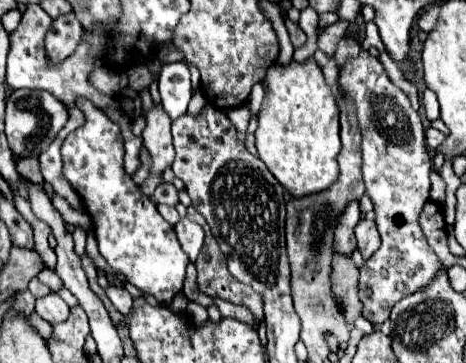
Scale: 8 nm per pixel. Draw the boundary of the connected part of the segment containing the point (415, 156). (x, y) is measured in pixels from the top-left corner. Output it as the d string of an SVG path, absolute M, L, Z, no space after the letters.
M365 49L357 57L349 57L339 71L339 89L355 105L361 131L363 181L375 205L375 223L383 239L375 255L361 267L359 277L363 317L377 327L389 319L393 305L401 297L425 287L441 267L417 223L429 199L431 157L417 111L413 111L407 95L389 81L377 57L371 57Z

